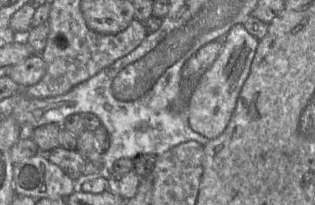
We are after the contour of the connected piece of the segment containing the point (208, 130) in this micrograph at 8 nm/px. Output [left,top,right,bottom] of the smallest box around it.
[188,24,259,140]

